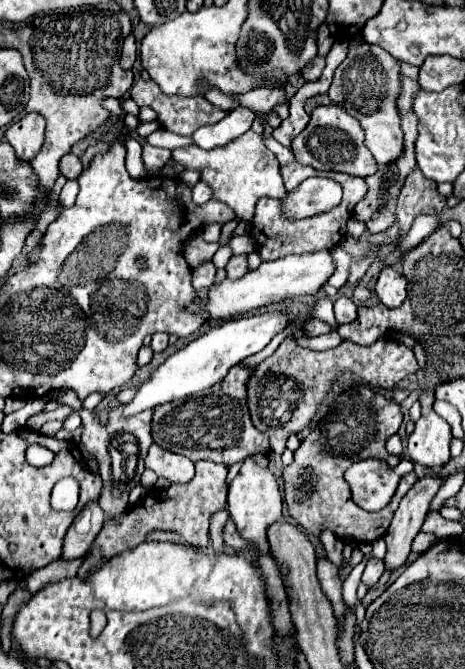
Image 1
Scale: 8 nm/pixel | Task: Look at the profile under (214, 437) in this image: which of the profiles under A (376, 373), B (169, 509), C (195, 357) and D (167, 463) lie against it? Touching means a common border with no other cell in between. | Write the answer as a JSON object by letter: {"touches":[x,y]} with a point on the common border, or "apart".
{"A":{"touches":[250,414]},"B":{"touches":[212,461]},"C":{"touches":[196,392]},"D":{"touches":[174,452]}}

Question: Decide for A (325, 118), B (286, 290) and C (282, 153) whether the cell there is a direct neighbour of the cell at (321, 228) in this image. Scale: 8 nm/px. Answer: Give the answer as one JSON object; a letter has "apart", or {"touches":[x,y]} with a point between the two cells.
{"A":{"touches":[328,170]},"B":{"touches":[296,253]},"C":{"touches":[288,162]}}

